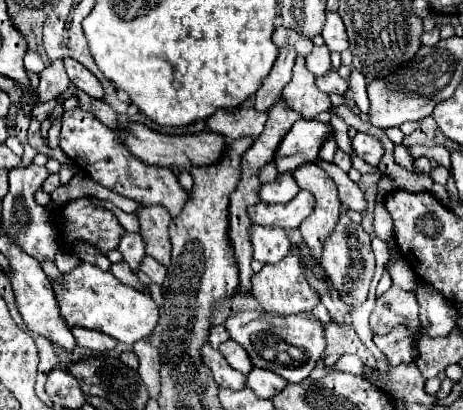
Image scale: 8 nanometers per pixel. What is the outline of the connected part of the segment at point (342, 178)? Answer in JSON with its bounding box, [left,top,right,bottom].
[314,160,366,212]

